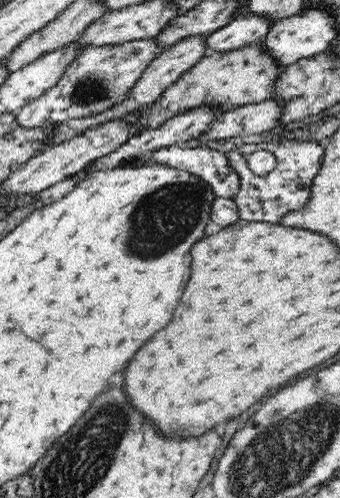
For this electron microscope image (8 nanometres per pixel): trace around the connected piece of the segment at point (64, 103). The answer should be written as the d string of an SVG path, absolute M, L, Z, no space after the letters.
M156 38L133 39L125 44L89 47L82 51L63 72L61 79L50 87L41 97L37 97L21 108L17 117L17 126L23 128L59 125L73 119L104 114L128 99L128 91L141 79L149 64L165 48Z

